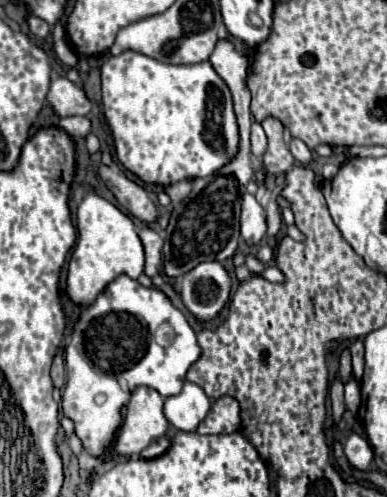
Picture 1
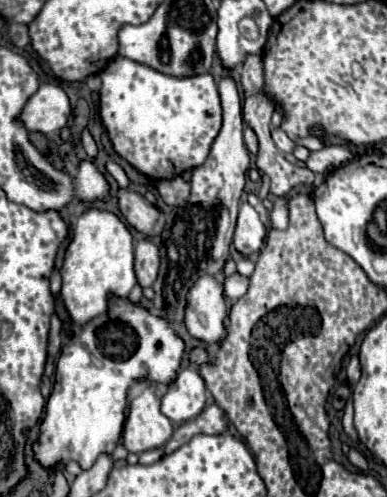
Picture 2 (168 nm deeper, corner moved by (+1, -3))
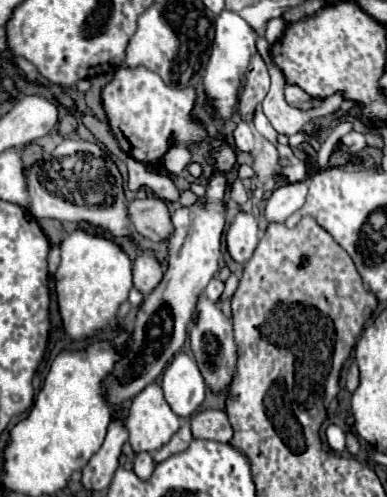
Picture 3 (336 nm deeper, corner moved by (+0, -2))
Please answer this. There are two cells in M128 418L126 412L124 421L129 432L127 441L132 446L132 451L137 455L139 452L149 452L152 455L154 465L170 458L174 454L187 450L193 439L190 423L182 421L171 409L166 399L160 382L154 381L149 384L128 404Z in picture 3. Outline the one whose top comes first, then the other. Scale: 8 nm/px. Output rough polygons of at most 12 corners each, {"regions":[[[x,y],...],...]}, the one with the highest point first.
{"regions":[[[160,382],[128,404],[124,421],[132,451],[167,444],[182,425]],[[184,421],[172,439],[153,453],[154,465],[187,450],[193,436]]]}

